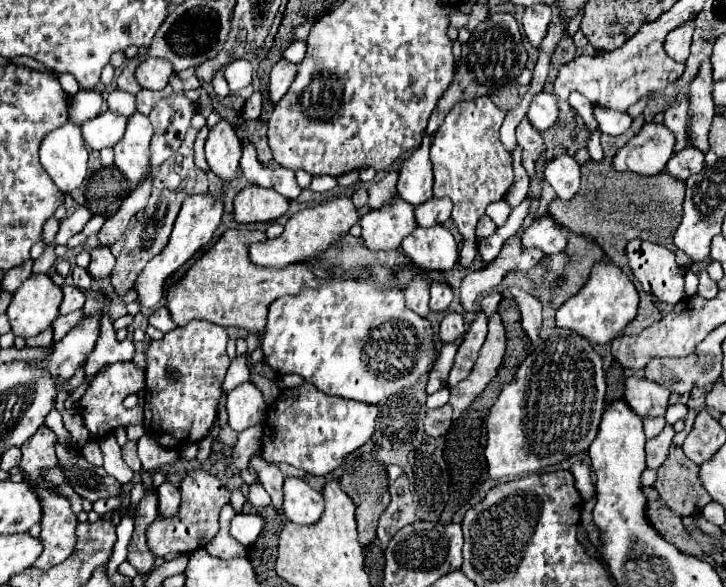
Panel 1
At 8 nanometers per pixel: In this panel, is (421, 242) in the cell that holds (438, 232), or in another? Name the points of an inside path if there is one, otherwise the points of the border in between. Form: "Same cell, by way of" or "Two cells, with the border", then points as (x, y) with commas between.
Same cell, by way of (429, 238)

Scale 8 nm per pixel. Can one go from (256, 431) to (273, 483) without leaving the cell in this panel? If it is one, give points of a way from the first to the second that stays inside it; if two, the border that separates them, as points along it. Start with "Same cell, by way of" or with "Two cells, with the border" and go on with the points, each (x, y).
Two cells, with the border (252, 471), (250, 466), (250, 458), (258, 450), (260, 450)

